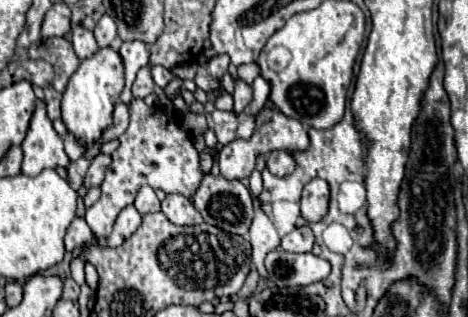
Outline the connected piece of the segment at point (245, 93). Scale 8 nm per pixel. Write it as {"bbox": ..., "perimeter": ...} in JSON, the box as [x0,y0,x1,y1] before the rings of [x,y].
{"bbox":[232,80,252,112],"perimeter":[[[236,80],[236,88],[232,96],[234,96],[234,112],[242,112],[252,100],[252,88],[246,82]]]}

